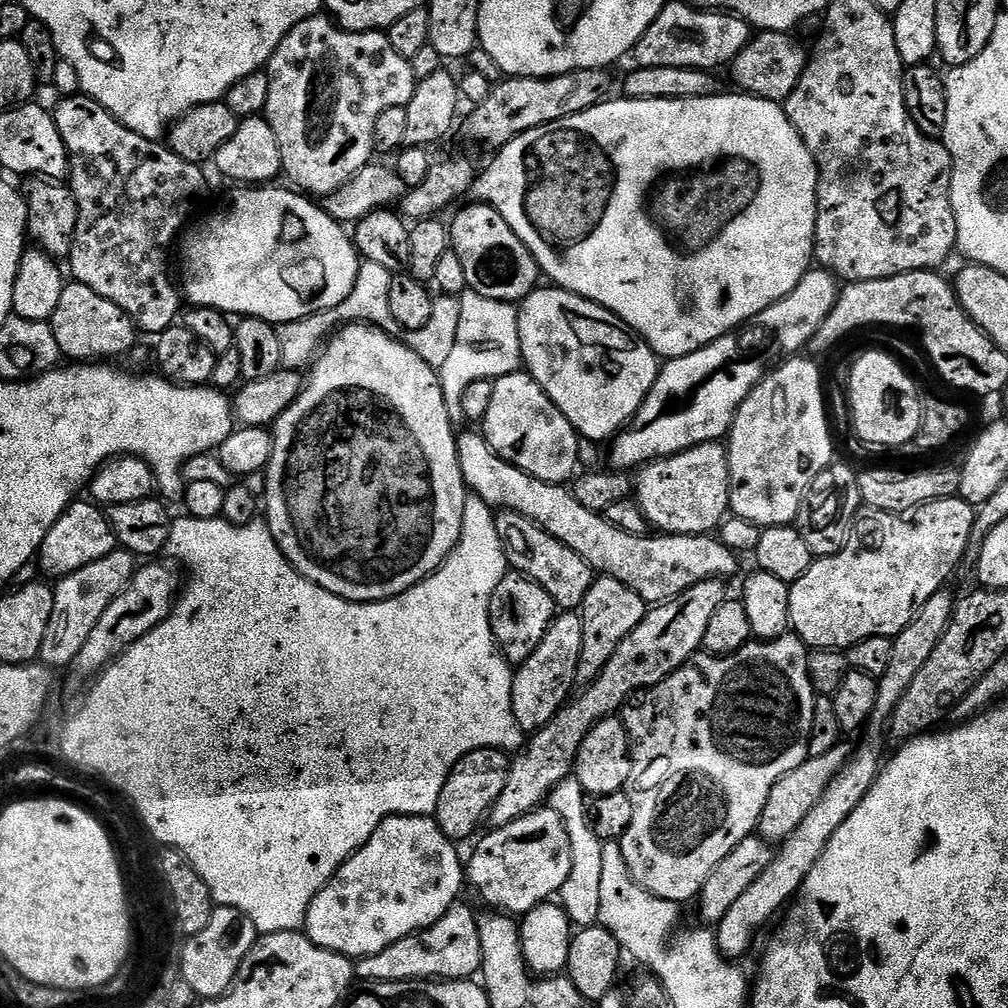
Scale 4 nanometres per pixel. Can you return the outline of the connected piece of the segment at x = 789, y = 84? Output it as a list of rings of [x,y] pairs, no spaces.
[[[757,31],[730,65],[732,80],[740,87],[737,89],[749,96],[783,105],[794,86],[798,86],[798,78],[802,78],[810,55],[809,49],[799,44],[799,39],[792,38],[786,32]]]

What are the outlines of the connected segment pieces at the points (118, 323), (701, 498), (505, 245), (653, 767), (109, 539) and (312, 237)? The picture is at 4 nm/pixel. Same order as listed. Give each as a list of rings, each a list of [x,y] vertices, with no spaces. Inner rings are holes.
[[[75,282],[65,283],[62,298],[50,321],[54,342],[58,342],[61,357],[72,362],[112,362],[115,356],[124,356],[136,344],[138,329],[126,310],[114,306],[114,302],[94,294],[90,286]]]
[[[720,442],[699,444],[685,452],[643,465],[634,476],[634,503],[657,533],[670,536],[706,536],[715,533],[730,512],[727,447]]]
[[[468,202],[468,205],[450,220],[450,248],[456,252],[466,274],[467,287],[482,294],[482,298],[494,298],[498,302],[516,304],[523,302],[537,287],[542,273],[536,259],[526,250],[522,238],[510,230],[506,218],[488,204]]]
[[[785,634],[773,640],[753,639],[728,656],[697,654],[678,670],[674,670],[674,674],[670,674],[643,694],[633,696],[624,705],[622,719],[632,747],[632,765],[626,785],[632,813],[630,826],[626,826],[618,843],[628,873],[638,886],[658,898],[675,904],[683,905],[684,900],[695,901],[700,895],[706,878],[710,878],[710,870],[714,870],[714,866],[718,866],[718,862],[722,862],[722,858],[726,858],[726,854],[730,854],[730,850],[734,850],[738,842],[742,842],[759,829],[762,806],[766,806],[766,798],[770,798],[770,790],[774,790],[774,782],[790,774],[790,770],[798,770],[798,766],[802,766],[802,762],[809,757],[808,739],[814,722],[814,706],[818,695],[812,688],[808,673],[809,651],[808,645],[802,643],[799,636]]]
[[[73,502],[60,515],[58,522],[46,534],[38,553],[38,568],[44,572],[49,581],[55,582],[74,574],[74,570],[82,570],[82,566],[90,566],[90,562],[98,562],[98,558],[106,558],[106,554],[117,551],[116,535],[110,526],[103,507],[95,503],[79,504]]]
[[[276,186],[233,187],[224,205],[183,237],[184,245],[183,240],[179,245],[178,280],[182,285],[183,299],[189,305],[217,308],[236,318],[257,316],[268,324],[279,326],[346,302],[350,290],[354,290],[354,282],[362,263],[353,237],[344,233],[347,232],[345,225],[330,218],[330,214],[307,195],[291,187],[272,187]]]

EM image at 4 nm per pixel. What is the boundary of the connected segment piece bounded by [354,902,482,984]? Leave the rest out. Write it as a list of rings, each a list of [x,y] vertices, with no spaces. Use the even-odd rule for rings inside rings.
[[[465,902],[452,905],[438,922],[412,936],[386,946],[373,956],[361,956],[355,961],[354,976],[357,981],[369,984],[402,982],[403,980],[426,980],[429,982],[451,982],[472,980],[479,973],[482,944],[479,942],[477,913]]]

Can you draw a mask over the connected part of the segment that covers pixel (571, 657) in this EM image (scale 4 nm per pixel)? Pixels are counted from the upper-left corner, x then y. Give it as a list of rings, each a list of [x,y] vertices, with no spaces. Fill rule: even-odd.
[[[564,610],[546,630],[546,638],[538,642],[538,650],[515,669],[512,678],[512,713],[525,733],[545,728],[560,713],[569,699],[568,687],[573,687],[576,667],[582,654],[582,622],[572,610]]]

